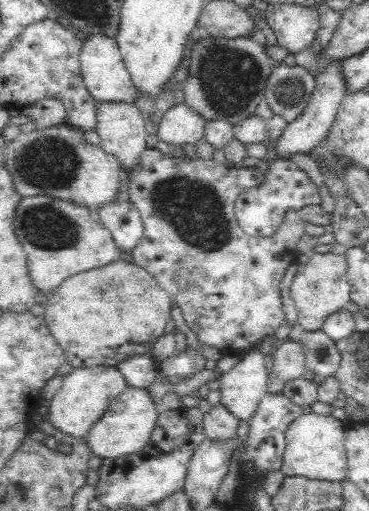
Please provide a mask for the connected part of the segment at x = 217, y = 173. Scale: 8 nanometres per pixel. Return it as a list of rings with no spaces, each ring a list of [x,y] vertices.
[[[143,150],[143,154],[139,154],[139,157],[136,158],[134,167],[131,167],[130,171],[124,174],[127,178],[130,203],[134,204],[135,208],[140,212],[144,228],[142,239],[130,250],[130,258],[137,266],[143,267],[149,274],[153,275],[162,287],[162,290],[167,292],[173,302],[177,302],[188,328],[191,328],[197,334],[197,338],[201,344],[215,347],[220,351],[223,350],[223,352],[231,352],[230,354],[237,352],[241,348],[248,351],[250,348],[256,346],[261,339],[269,336],[269,334],[277,334],[277,330],[286,325],[287,319],[283,311],[283,300],[281,300],[281,280],[283,280],[283,276],[285,276],[285,271],[289,268],[289,265],[294,264],[296,260],[298,254],[296,248],[301,236],[306,234],[306,222],[298,212],[291,210],[281,223],[281,226],[275,231],[275,234],[267,238],[251,238],[251,236],[247,236],[247,233],[243,232],[238,225],[234,204],[239,193],[263,182],[263,172],[255,165],[251,167],[230,165],[227,167],[219,164],[214,159],[201,160],[199,156],[185,158],[183,155],[184,152],[163,154],[161,150]]]

